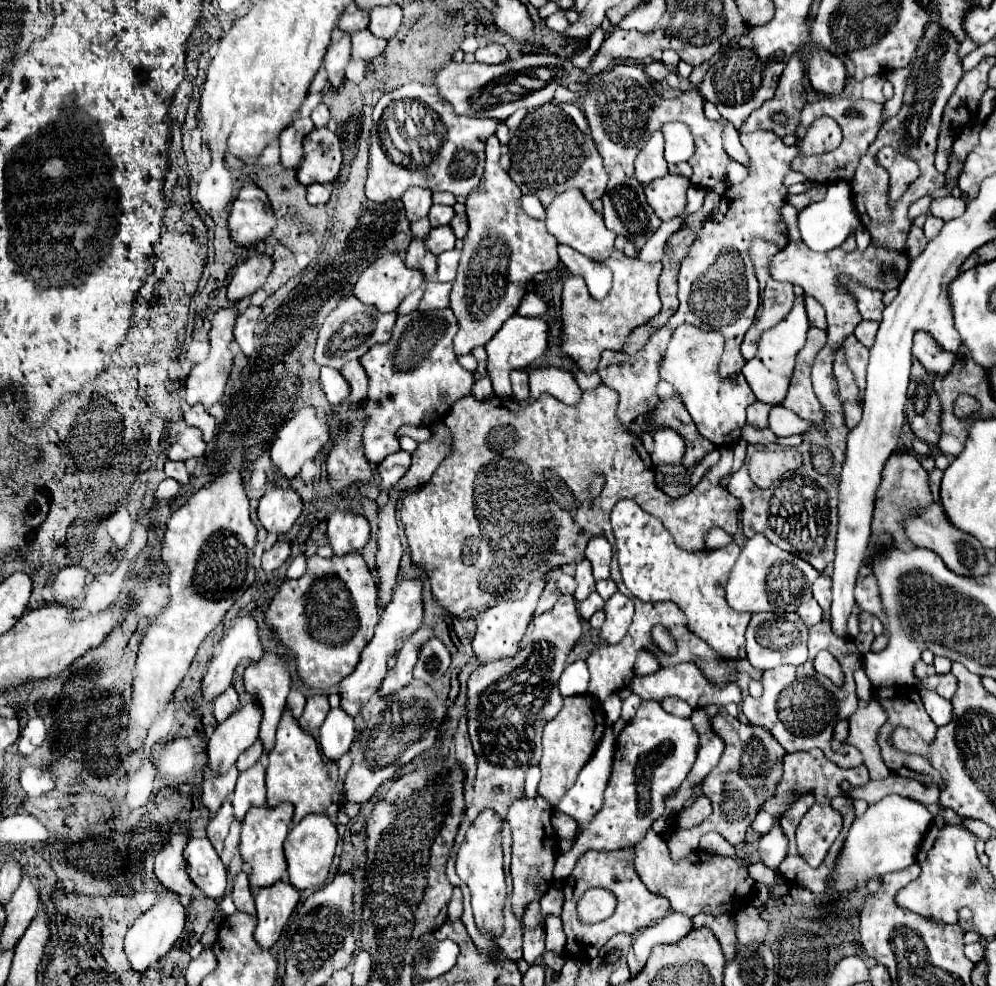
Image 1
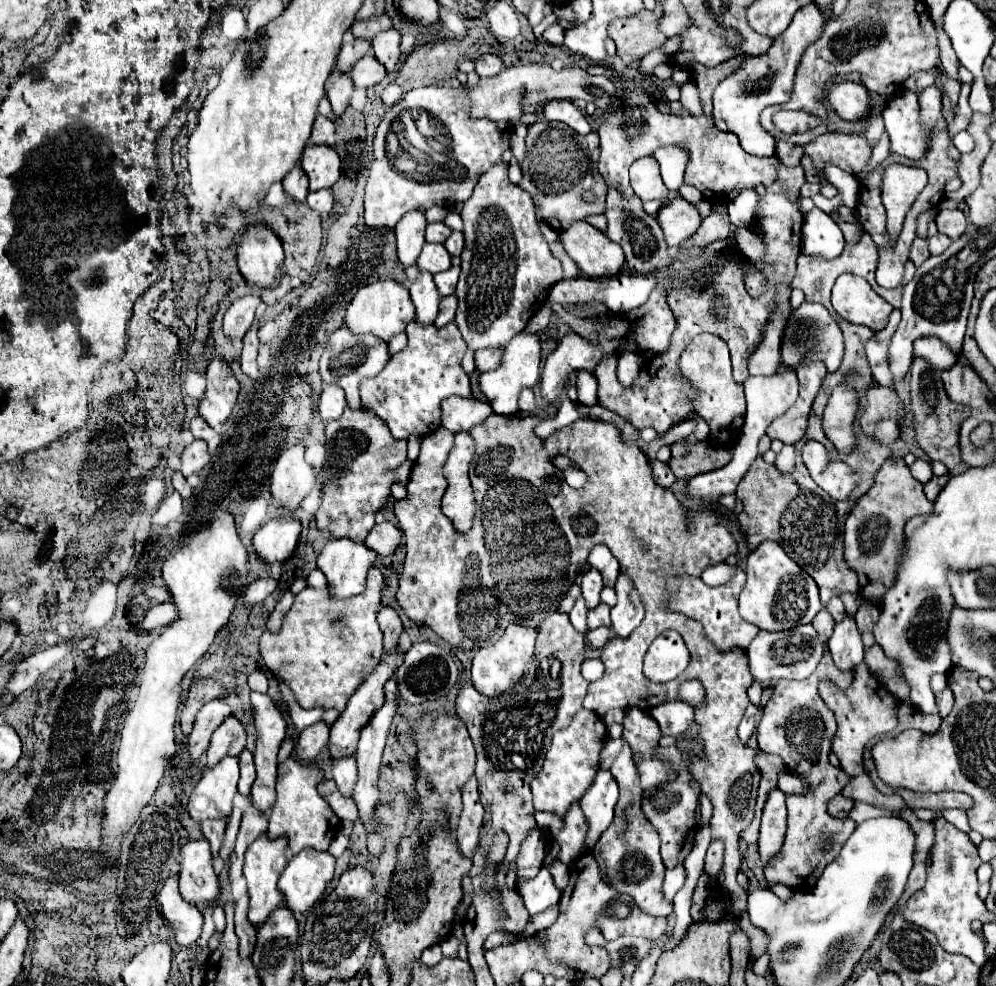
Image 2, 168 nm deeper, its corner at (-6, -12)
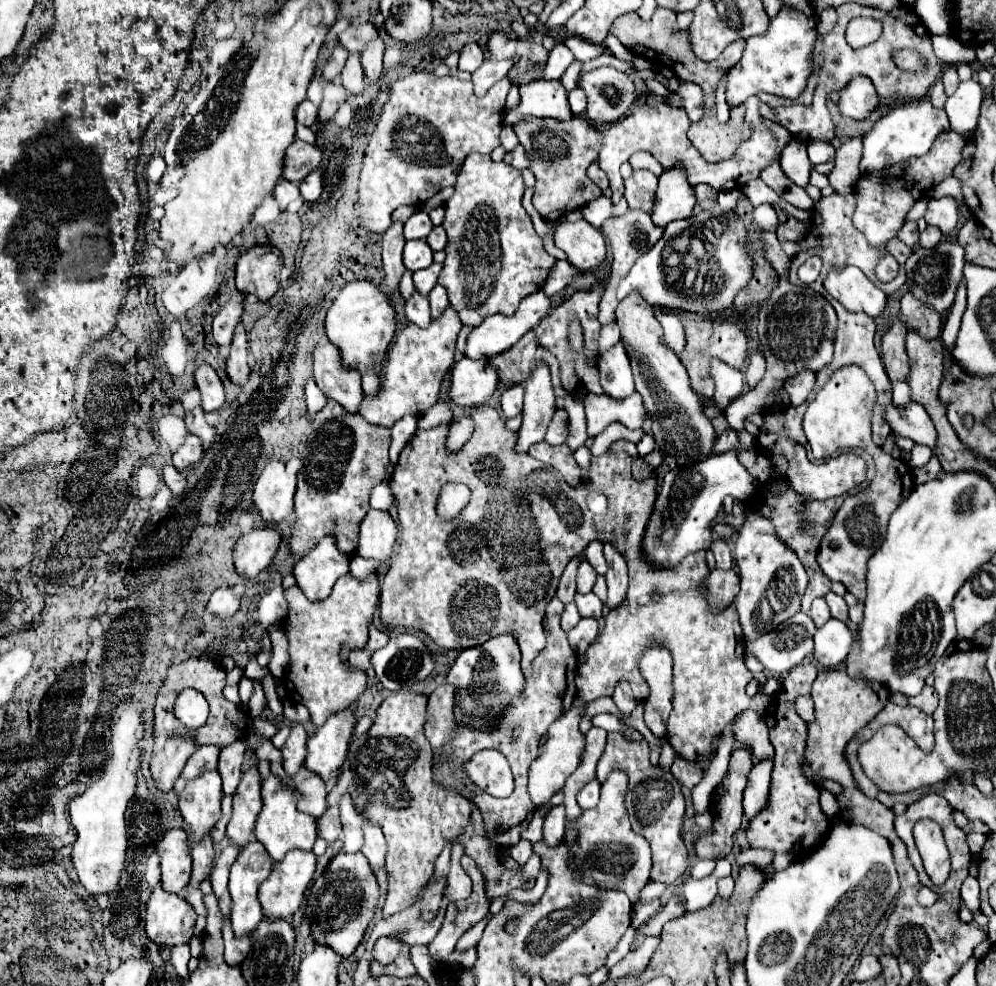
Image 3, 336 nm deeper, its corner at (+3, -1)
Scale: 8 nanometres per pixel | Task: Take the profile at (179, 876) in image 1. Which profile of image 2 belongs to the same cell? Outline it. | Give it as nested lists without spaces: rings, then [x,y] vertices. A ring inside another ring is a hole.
[[[172,876],[158,894],[158,910],[162,918],[172,924],[170,928],[180,946],[192,946],[198,942],[202,934],[202,914],[194,904],[182,900],[176,876]]]

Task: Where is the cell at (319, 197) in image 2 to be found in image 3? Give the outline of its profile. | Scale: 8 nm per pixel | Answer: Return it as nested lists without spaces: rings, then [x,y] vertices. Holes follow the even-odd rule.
[[[313,171],[309,177],[305,177],[301,183],[299,183],[299,189],[301,189],[301,195],[305,201],[317,201],[319,195],[321,195],[321,175],[319,171]]]

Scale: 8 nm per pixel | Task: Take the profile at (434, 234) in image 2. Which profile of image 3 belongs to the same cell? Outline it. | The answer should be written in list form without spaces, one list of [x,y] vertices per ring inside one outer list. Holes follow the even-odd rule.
[[[417,211],[405,223],[405,237],[407,239],[425,239],[433,229],[433,223],[425,211]]]

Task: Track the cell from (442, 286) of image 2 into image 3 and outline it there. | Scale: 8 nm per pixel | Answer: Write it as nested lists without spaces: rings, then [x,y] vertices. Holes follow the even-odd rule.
[[[433,263],[433,265],[429,265],[427,269],[419,269],[419,271],[413,273],[415,287],[419,289],[421,295],[429,295],[429,291],[437,285],[437,277],[439,277],[441,269],[443,269],[441,263]]]

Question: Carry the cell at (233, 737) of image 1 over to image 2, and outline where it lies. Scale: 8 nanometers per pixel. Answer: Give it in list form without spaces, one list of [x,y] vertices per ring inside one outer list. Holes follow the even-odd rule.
[[[224,756],[214,768],[206,768],[200,782],[190,794],[190,816],[196,822],[208,818],[228,818],[232,812],[232,798],[238,792],[238,776],[238,758],[232,756]]]

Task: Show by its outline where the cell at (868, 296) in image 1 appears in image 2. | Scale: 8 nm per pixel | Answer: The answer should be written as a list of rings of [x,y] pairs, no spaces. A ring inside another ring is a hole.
[[[842,274],[836,278],[832,288],[832,306],[844,320],[872,330],[884,330],[890,312],[894,310],[862,276],[854,274]]]

